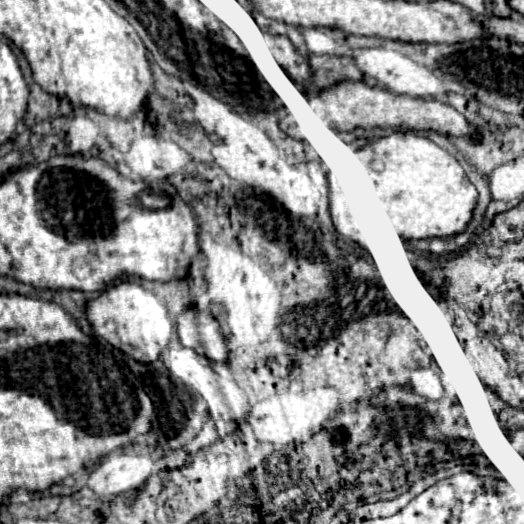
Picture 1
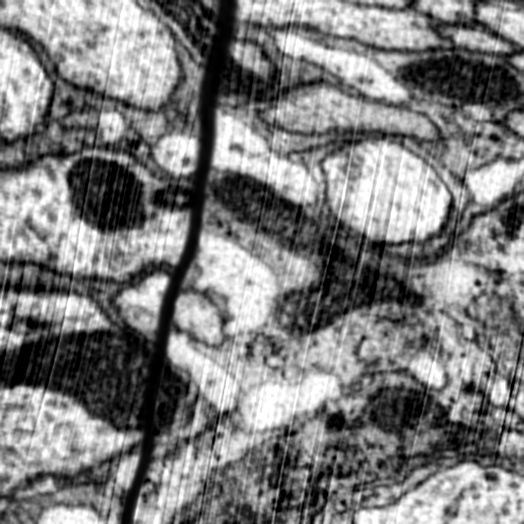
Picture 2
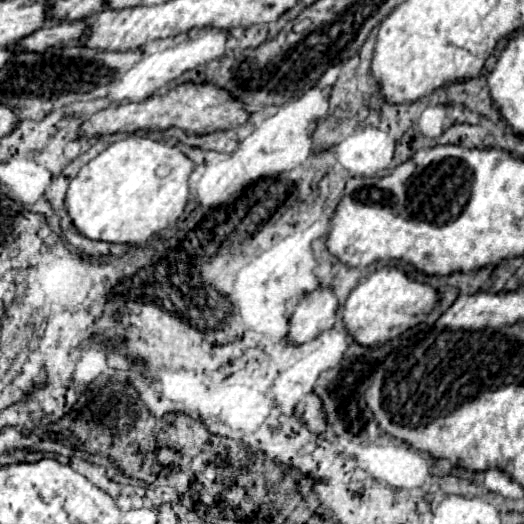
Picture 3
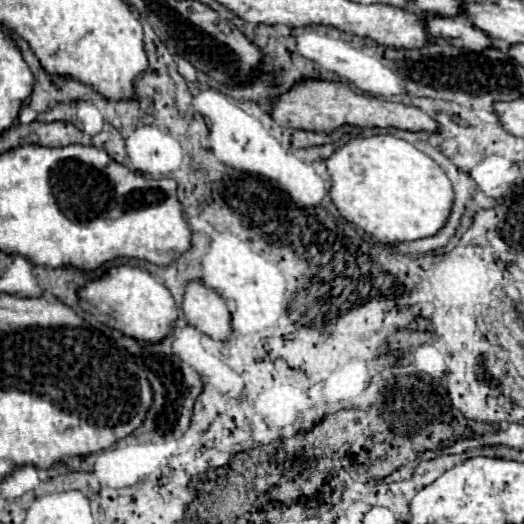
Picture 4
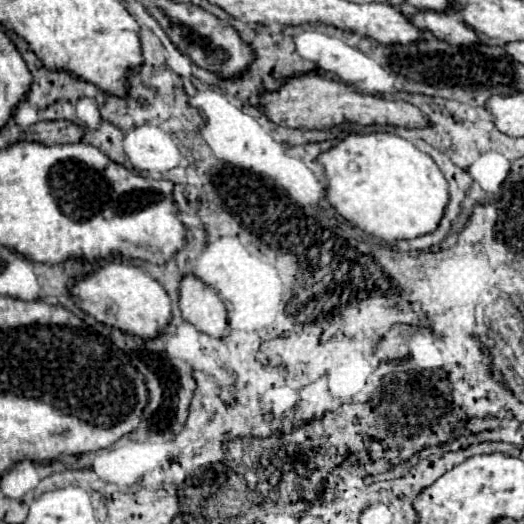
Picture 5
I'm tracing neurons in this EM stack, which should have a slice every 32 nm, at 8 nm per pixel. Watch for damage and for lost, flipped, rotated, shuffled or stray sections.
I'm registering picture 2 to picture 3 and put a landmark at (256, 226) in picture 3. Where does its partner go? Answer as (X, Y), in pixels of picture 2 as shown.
(253, 224)

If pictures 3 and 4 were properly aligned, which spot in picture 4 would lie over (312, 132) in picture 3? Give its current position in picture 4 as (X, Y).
(211, 132)

